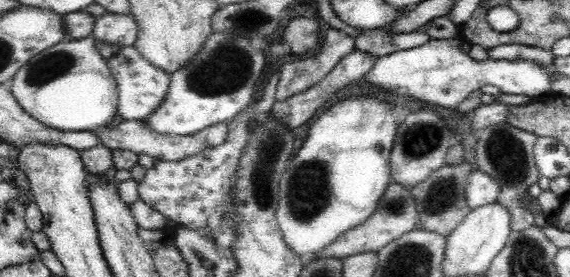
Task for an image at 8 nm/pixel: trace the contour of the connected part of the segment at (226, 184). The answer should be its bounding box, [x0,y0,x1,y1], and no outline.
[139,88,275,231]

